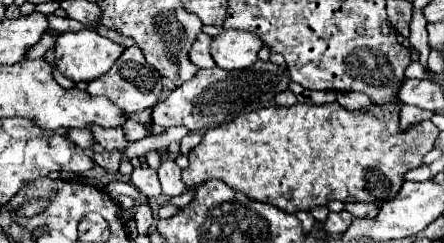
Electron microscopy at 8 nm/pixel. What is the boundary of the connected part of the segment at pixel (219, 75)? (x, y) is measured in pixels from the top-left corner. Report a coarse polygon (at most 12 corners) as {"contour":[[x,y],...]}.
{"contour":[[257,61],[201,69],[153,107],[153,123],[189,131],[275,105],[291,79]]}

